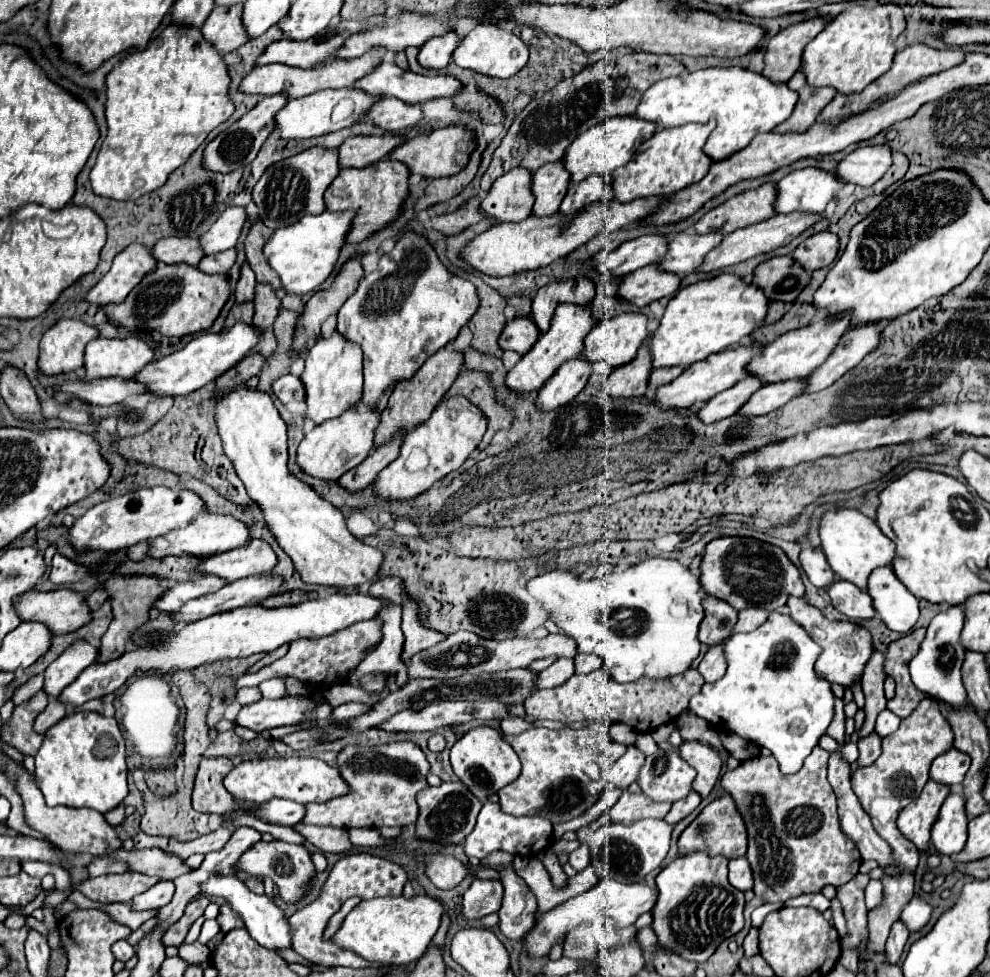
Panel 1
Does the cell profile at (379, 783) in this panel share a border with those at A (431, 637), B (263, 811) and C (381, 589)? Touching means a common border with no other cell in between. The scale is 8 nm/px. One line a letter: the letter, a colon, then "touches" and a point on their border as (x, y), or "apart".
A: apart
B: touches (304, 813)
C: apart

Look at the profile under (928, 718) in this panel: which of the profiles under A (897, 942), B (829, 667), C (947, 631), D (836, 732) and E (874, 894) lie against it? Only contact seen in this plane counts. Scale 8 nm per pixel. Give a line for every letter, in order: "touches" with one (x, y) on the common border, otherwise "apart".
A: touches (888, 934)
B: apart
C: touches (933, 698)
D: apart
E: touches (882, 896)

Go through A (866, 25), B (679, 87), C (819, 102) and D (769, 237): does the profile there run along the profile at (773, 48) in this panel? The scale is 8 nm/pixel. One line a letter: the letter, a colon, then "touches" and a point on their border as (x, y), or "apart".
A: touches (809, 42)
B: touches (772, 78)
C: touches (792, 75)
D: apart

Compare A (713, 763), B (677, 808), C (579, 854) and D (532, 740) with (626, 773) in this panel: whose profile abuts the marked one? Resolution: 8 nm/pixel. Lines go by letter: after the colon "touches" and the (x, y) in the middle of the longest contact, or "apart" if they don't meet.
A: apart
B: apart
C: apart
D: touches (622, 755)

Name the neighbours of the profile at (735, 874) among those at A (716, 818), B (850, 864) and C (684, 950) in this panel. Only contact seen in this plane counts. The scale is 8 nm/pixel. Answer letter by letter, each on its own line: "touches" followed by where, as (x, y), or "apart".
A: touches (736, 857)
B: touches (751, 871)
C: touches (729, 880)

